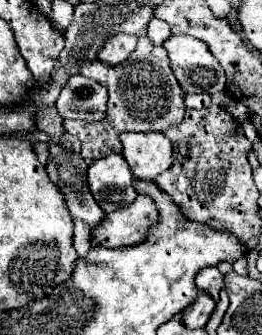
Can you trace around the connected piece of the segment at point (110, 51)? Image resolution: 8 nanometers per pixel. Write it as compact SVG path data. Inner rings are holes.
M119 33L105 41L105 47L99 51L97 57L107 67L115 67L117 63L123 63L125 59L129 59L129 55L135 51L135 47L137 47L137 37Z

